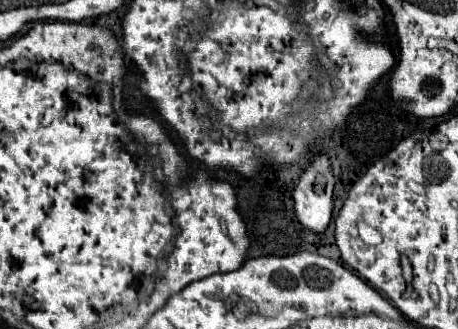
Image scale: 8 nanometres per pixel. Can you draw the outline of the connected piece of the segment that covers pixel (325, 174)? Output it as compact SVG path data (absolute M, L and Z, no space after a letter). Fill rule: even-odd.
M317 156L303 172L295 192L295 216L303 228L313 234L325 232L333 214L333 186L335 178L327 156Z

